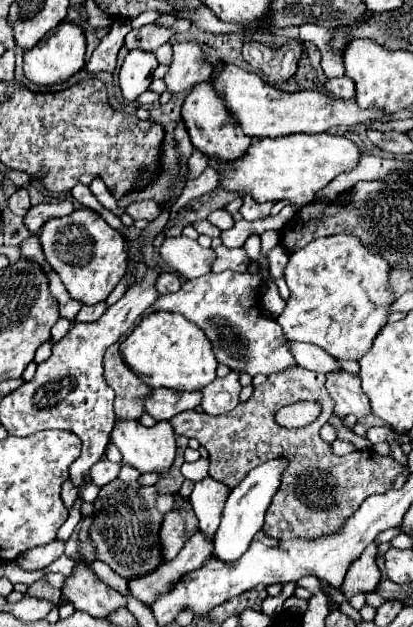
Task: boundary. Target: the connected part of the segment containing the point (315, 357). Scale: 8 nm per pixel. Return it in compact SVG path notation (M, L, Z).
M291 343L291 351L295 355L297 365L309 369L309 371L317 371L317 373L333 373L339 371L341 365L337 363L337 359L329 357L329 353L325 353L321 347L317 345L309 345L309 343Z

